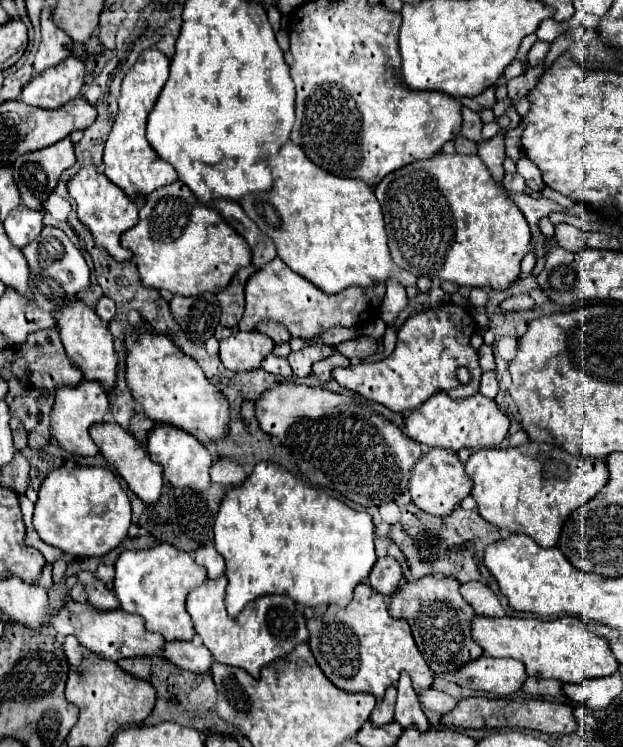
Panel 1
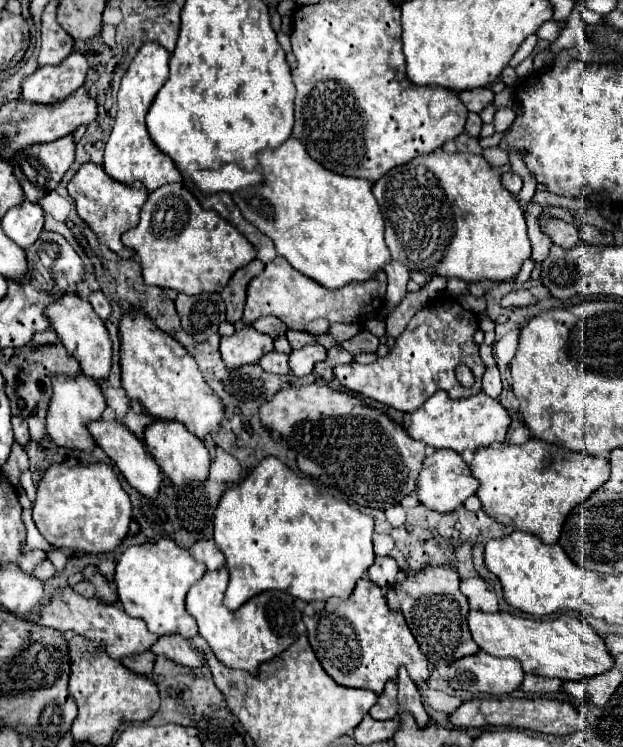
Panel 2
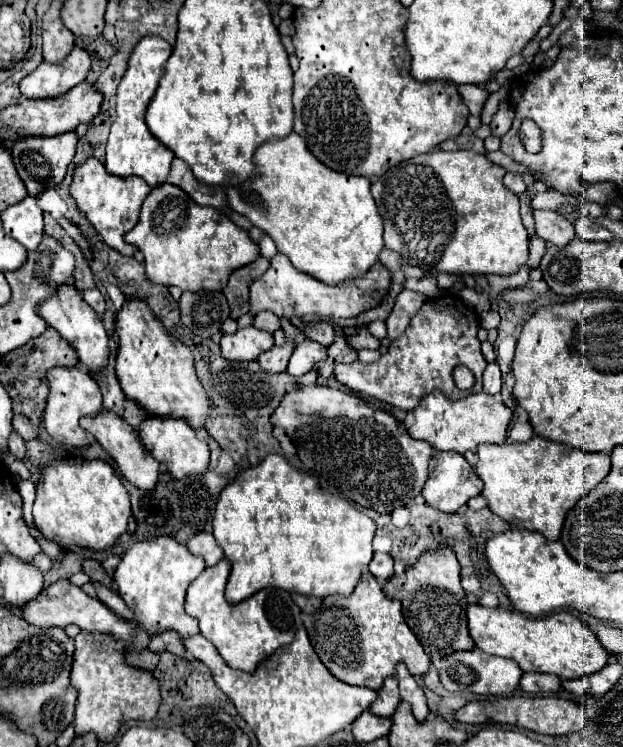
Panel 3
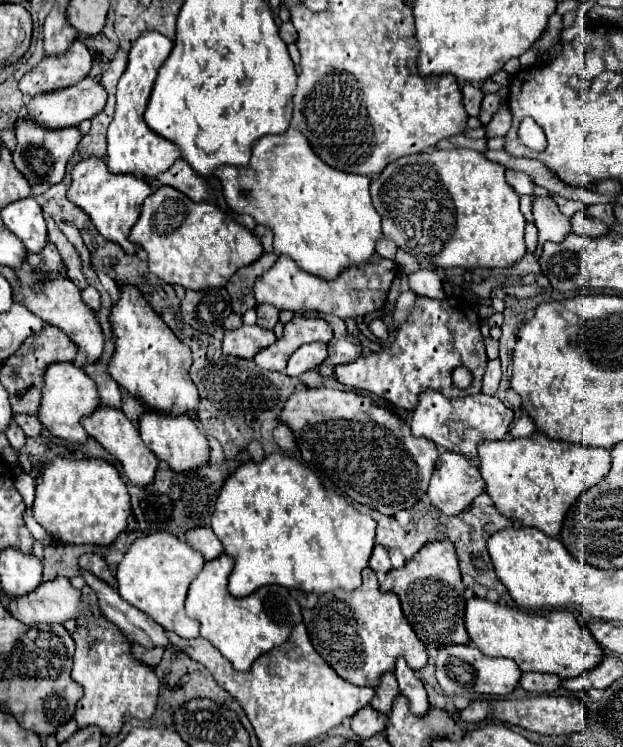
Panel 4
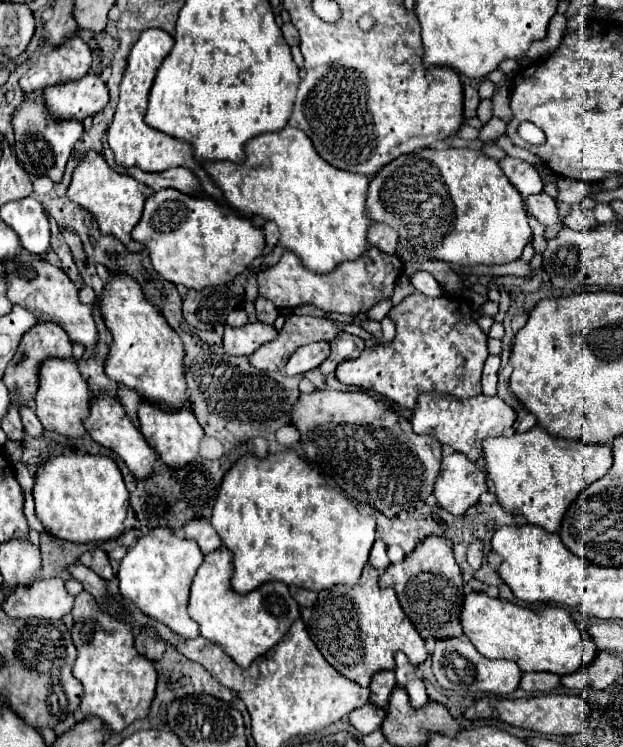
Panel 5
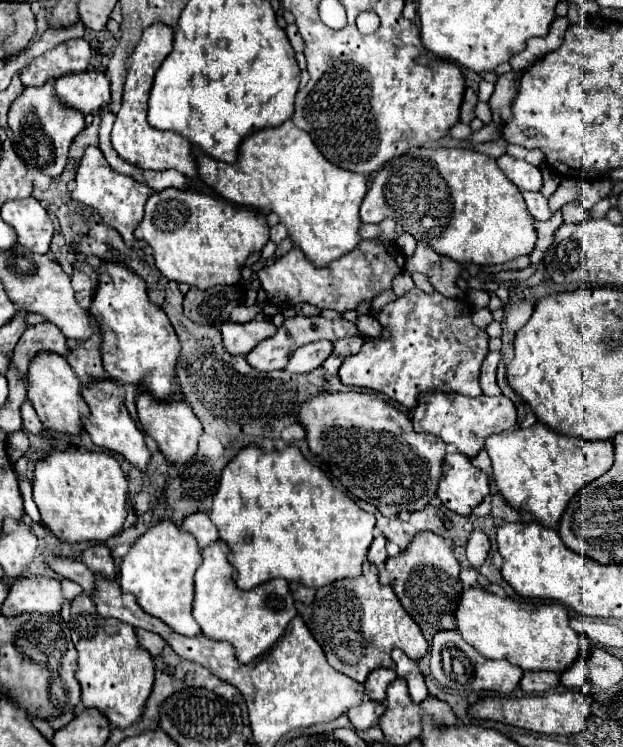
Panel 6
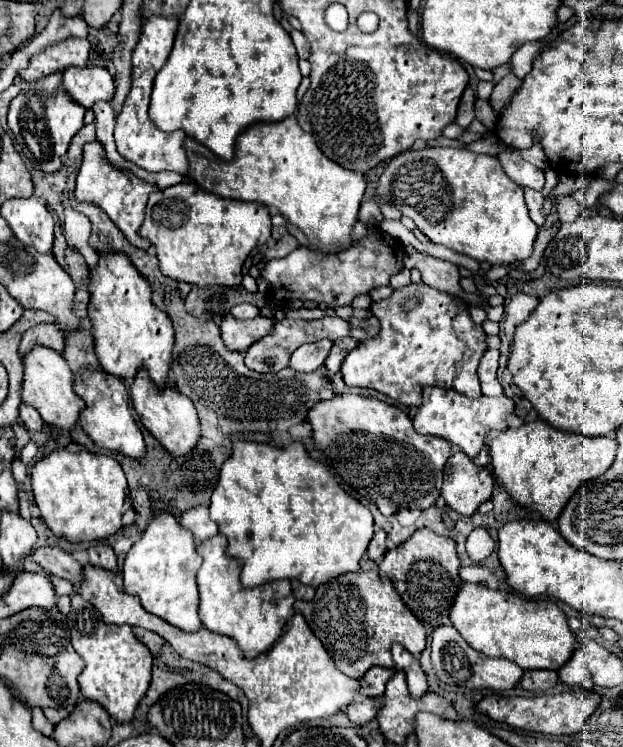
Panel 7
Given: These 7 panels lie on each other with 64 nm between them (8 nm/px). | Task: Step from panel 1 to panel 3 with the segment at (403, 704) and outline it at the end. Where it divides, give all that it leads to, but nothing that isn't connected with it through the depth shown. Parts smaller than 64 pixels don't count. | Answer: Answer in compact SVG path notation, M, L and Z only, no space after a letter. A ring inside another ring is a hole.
M400 662L396 666L396 680L400 684L400 698L406 700L406 702L410 702L414 718L418 722L424 722L428 718L428 714L430 714L428 704L426 704L426 696L424 696L424 690L418 686L416 678L408 672L408 668L406 668L404 662Z

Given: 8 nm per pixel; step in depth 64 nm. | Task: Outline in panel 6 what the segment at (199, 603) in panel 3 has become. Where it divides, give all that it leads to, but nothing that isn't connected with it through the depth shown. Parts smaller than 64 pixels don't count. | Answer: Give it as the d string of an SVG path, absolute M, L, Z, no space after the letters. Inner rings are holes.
M216 540L208 548L202 548L202 566L196 570L196 596L194 596L194 618L202 628L202 634L214 640L226 640L234 646L236 658L244 664L264 654L284 634L288 622L296 616L294 598L284 578L270 580L268 584L256 586L254 590L240 590L236 586L236 568L228 562L230 548Z

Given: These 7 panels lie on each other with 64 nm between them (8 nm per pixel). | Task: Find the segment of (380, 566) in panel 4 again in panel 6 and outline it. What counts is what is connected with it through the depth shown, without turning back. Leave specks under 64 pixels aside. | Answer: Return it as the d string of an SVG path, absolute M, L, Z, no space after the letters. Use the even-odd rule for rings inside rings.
M378 534L374 538L370 550L368 550L368 560L372 564L376 564L376 566L382 566L386 558L388 558L388 554L386 554L386 538L384 538L384 534Z

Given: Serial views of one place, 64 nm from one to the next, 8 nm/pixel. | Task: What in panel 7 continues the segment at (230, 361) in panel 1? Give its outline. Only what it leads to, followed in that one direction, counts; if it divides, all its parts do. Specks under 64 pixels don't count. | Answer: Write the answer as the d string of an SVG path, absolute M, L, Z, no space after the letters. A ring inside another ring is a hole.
M228 314L220 324L220 332L226 348L248 350L256 340L260 340L260 336L270 334L272 326L274 322L264 316L256 316L252 320L238 320L232 314Z

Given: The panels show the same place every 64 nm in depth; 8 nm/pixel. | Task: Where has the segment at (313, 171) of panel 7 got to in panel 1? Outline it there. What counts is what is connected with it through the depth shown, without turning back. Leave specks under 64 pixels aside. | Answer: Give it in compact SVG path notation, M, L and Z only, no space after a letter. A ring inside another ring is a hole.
M286 142L280 152L268 158L274 186L270 192L244 196L238 204L256 226L268 234L278 256L300 276L328 294L348 286L372 286L396 276L404 286L416 284L412 272L396 268L392 262L382 208L372 186L356 178L334 176L304 156L298 144Z

